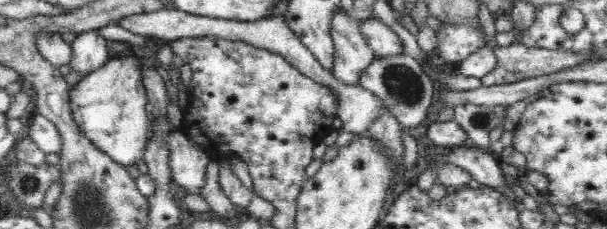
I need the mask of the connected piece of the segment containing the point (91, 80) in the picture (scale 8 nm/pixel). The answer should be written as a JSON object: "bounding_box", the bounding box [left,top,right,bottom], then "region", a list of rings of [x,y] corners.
{"bounding_box":[70,53,151,167],"region":[[[129,53],[117,55],[100,66],[98,71],[92,71],[74,87],[70,87],[71,112],[78,129],[97,149],[124,167],[134,166],[143,160],[149,143],[151,120],[147,110],[146,88],[142,84],[143,67],[140,60]]]}

